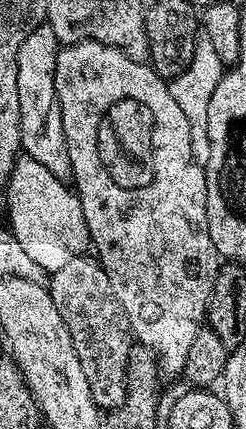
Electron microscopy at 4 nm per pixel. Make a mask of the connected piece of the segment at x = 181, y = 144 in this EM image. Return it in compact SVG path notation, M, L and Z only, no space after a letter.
M75 42L71 46L63 46L57 56L55 87L57 88L57 104L61 104L61 124L65 124L65 144L69 148L70 181L73 183L75 193L79 195L81 212L85 212L85 224L89 228L91 246L99 259L101 268L105 268L105 276L109 276L109 284L113 287L113 293L117 296L121 308L125 308L125 316L129 316L132 335L155 354L155 362L164 379L178 379L185 368L193 340L196 339L199 330L205 326L207 305L213 292L213 280L221 265L217 248L209 236L207 171L193 158L193 152L190 151L189 121L185 120L180 105L170 94L168 83L157 73L154 66L147 62L129 60L125 52L109 44Z

